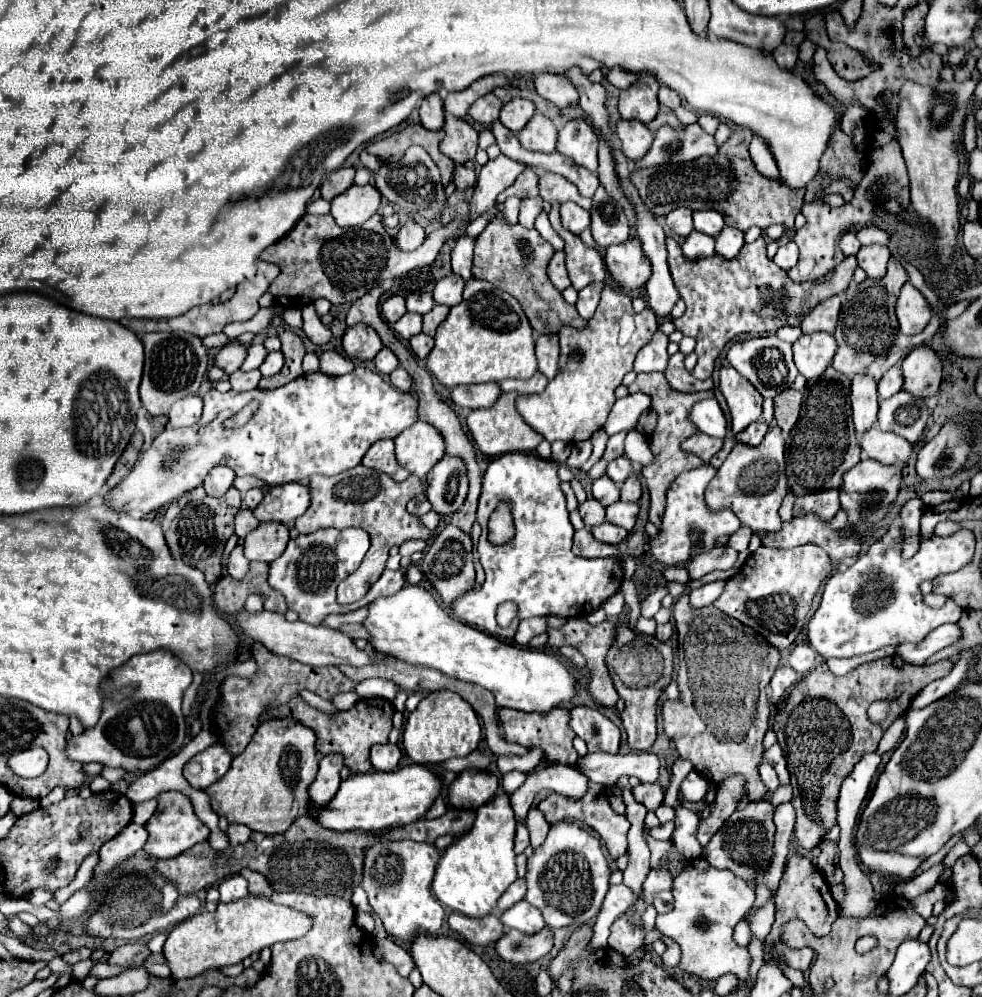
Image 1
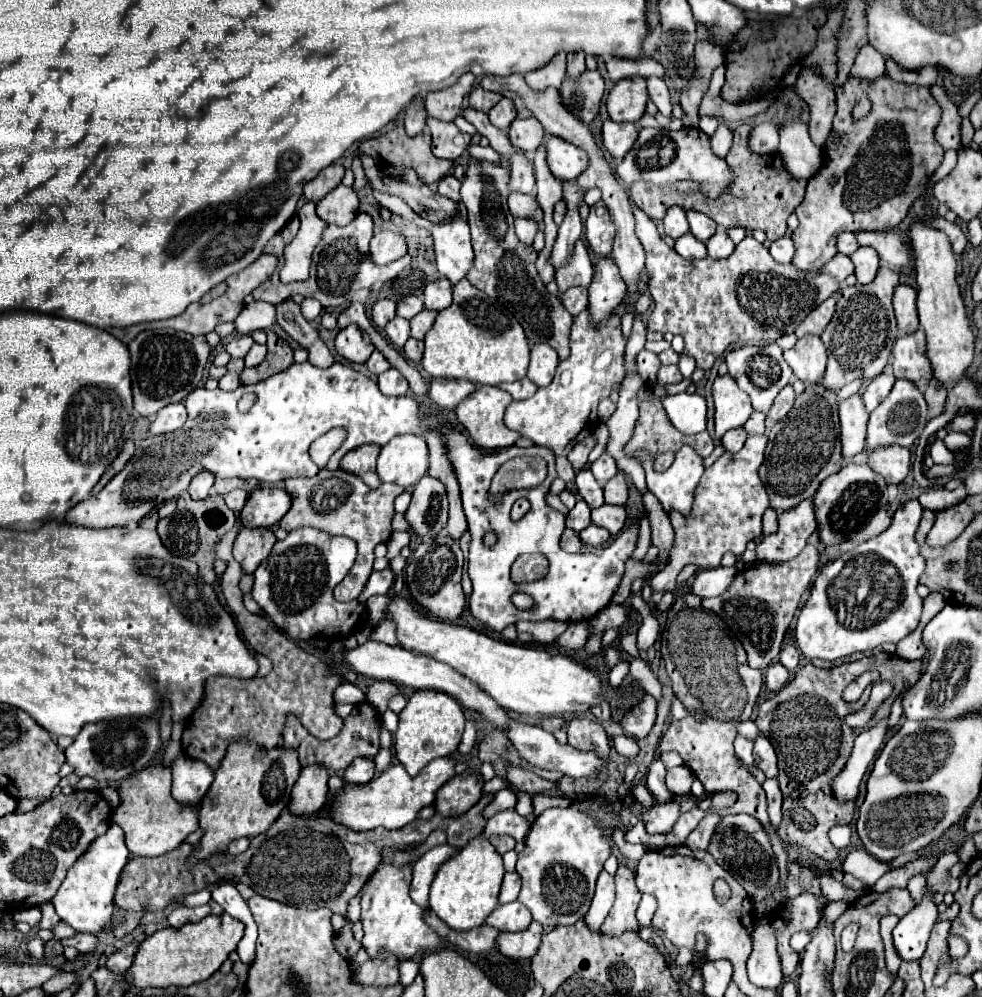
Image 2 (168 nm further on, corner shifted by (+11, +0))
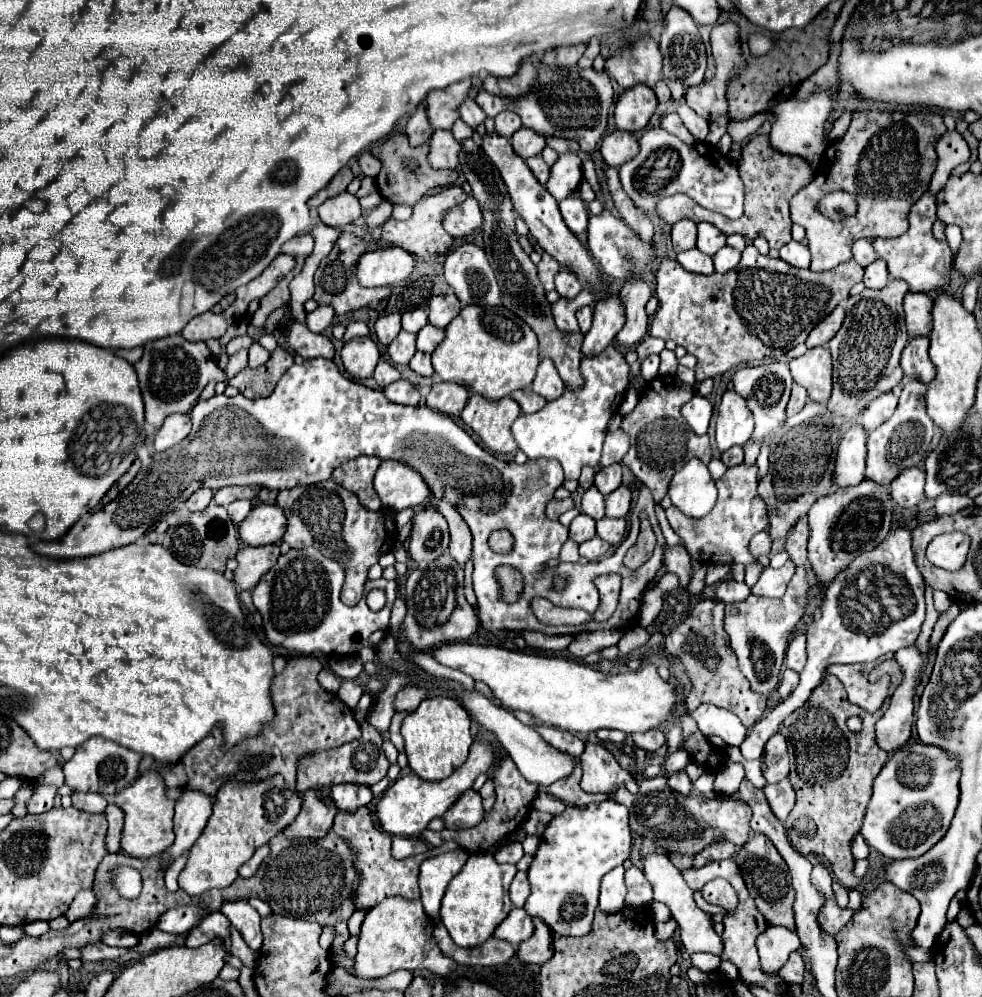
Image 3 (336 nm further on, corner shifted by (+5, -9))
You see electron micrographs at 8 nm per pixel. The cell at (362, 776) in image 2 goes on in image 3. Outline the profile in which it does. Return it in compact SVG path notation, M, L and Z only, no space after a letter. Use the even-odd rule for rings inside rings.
M356 783L334 785L330 797L336 803L336 807L344 811L356 811L358 807L364 807L374 799L368 785L356 785Z

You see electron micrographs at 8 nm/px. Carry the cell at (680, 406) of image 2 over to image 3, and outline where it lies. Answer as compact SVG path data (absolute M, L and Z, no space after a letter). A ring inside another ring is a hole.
M694 395L684 407L682 407L682 417L686 423L692 427L696 435L704 435L708 431L708 423L712 417L712 405L706 397Z

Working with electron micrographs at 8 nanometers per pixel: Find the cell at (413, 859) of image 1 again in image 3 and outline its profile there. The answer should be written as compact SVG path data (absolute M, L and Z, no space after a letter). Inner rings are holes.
M400 895L384 899L368 911L362 923L358 955L354 957L354 975L362 979L378 979L398 969L428 969L442 977L448 975L456 963L444 957L444 953L438 949L436 941L432 939L432 927L432 919L428 919L418 899L404 899Z

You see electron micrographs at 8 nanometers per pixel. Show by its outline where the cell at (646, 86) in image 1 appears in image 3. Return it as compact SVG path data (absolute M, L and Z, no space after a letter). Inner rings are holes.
M636 85L632 89L626 89L616 101L616 109L614 109L616 127L630 133L644 129L650 117L654 115L656 105L658 101L650 87Z

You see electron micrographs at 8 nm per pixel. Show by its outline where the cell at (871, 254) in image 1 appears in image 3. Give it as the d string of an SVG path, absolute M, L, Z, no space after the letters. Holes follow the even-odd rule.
M876 259L874 263L870 263L864 269L864 285L868 289L882 289L888 283L888 271L886 271L886 263L882 259Z

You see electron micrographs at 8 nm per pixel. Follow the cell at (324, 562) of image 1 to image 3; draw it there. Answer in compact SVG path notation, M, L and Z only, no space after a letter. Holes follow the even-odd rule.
M314 547L290 549L286 555L280 555L278 563L258 581L258 585L252 591L254 607L260 611L264 619L264 631L266 631L268 643L274 647L294 649L304 655L310 655L314 651L322 651L326 655L354 655L362 647L376 647L376 643L380 643L380 639L384 639L384 635L388 633L390 609L398 597L398 585L395 580L384 578L368 580L365 584L364 599L356 607L348 607L340 601L340 589L344 585L344 575L346 575L346 567L342 563L324 557ZM372 589L382 589L386 593L386 607L378 613L370 611L370 607L366 605L365 597Z

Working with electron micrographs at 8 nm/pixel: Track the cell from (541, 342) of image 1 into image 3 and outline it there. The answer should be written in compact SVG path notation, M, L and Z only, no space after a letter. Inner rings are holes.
M542 359L538 365L538 373L532 381L532 391L542 395L546 401L558 399L564 393L564 381L560 379L552 359Z

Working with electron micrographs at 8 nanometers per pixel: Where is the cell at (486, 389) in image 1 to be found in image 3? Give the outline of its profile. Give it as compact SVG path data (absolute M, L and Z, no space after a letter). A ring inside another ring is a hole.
M434 383L430 395L426 397L426 405L444 415L460 415L468 403L468 397L468 389L458 383Z

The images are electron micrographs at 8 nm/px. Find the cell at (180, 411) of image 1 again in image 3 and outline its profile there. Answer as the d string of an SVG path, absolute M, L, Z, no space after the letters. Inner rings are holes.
M180 413L170 415L156 433L154 449L158 453L166 451L168 447L174 447L176 443L180 443L188 433L190 433L190 415L180 415Z

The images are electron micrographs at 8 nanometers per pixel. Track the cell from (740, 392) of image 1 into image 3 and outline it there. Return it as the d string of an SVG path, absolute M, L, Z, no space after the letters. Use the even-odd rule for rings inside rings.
M726 391L718 409L716 421L716 445L720 451L726 451L732 445L744 445L752 437L754 421L744 397L736 391Z

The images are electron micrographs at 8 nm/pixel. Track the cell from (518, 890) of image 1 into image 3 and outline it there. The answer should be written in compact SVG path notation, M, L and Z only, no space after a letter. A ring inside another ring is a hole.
M518 871L512 885L510 885L510 901L514 907L522 907L524 901L528 899L528 895L530 895L530 885L528 885L526 873Z

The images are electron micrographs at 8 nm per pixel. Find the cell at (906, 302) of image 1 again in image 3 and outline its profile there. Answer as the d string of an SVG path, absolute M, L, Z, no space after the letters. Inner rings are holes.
M906 293L904 313L910 337L920 337L930 333L932 329L930 309L932 309L932 299L926 293Z

